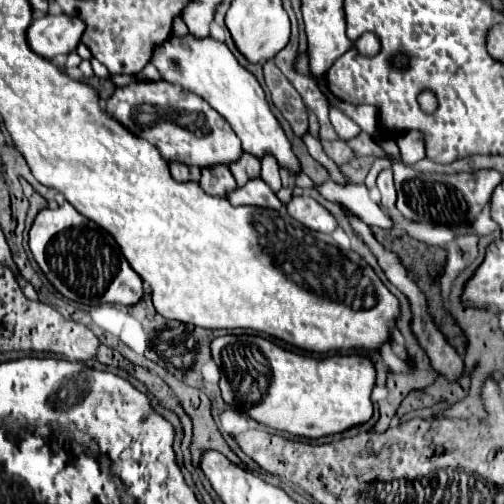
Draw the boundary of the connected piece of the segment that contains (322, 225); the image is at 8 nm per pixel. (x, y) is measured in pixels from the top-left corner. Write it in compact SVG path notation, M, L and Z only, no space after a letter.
M301 195L301 197L293 197L287 203L287 211L289 215L299 221L301 225L305 225L311 231L319 231L319 233L333 233L333 229L338 227L335 219L331 217L331 213L327 213L313 197L309 195Z

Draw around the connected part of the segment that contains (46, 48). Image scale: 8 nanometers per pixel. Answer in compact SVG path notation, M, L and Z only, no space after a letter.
M45 15L35 19L27 29L27 43L33 53L43 59L55 59L57 55L69 55L77 49L85 23L67 15Z

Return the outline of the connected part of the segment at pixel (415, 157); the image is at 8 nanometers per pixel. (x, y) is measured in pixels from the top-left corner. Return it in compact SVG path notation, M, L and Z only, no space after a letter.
M407 131L397 139L401 159L407 165L413 165L425 157L425 141L421 139L421 131Z

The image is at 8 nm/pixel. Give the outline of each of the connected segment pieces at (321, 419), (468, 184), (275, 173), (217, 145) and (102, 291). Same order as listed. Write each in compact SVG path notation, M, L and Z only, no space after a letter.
M223 335L211 341L211 357L221 371L223 401L235 409L245 411L257 423L275 431L285 431L293 437L319 439L325 435L343 433L351 427L363 425L373 417L371 389L375 385L375 369L369 357L361 355L331 355L325 359L305 357L287 351L259 335Z
M401 163L393 165L395 187L397 187L397 209L411 221L433 225L433 227L463 227L471 225L483 207L489 203L493 189L501 183L501 173L497 169L479 169L475 173L421 173Z
M265 155L263 161L261 161L261 179L265 183L269 183L273 193L277 193L282 188L279 165L277 165L277 161L271 155Z
M133 81L125 87L117 87L107 99L105 111L127 131L133 131L137 137L155 145L165 161L209 169L215 165L229 167L243 155L241 141L235 131L217 111L213 111L213 107L209 107L209 103L205 103L199 95L173 87L165 81Z
M67 201L59 209L39 211L29 231L29 247L51 285L71 301L85 305L117 303L129 307L143 295L141 277L131 269L115 239L97 223L77 213Z

